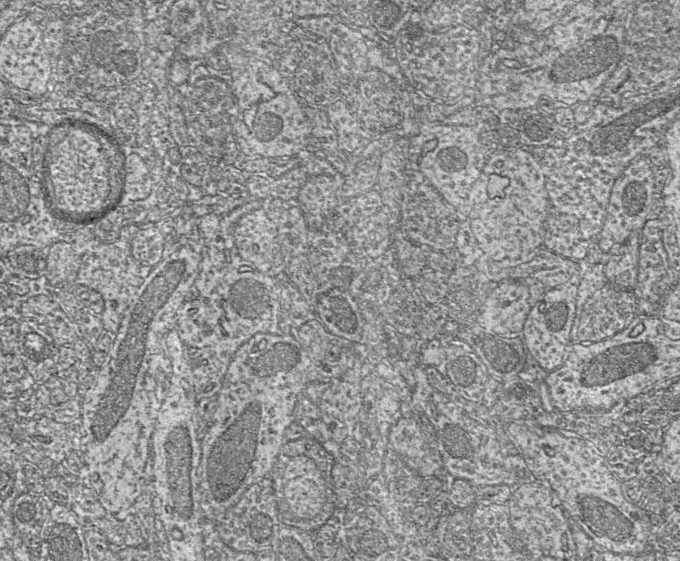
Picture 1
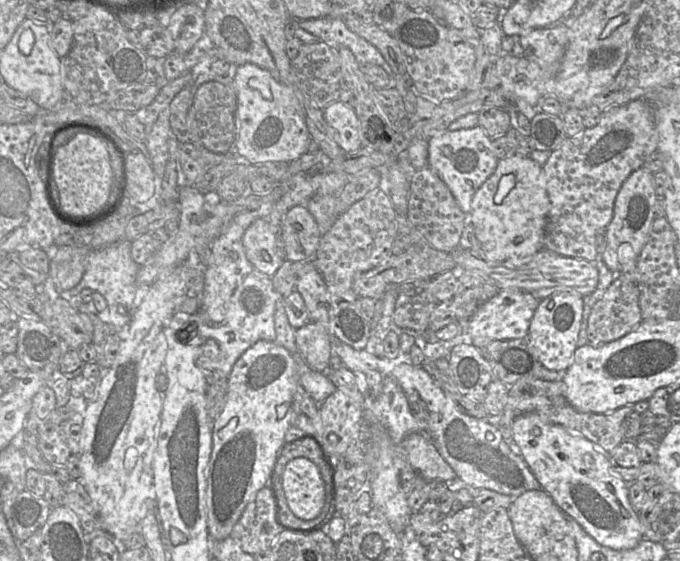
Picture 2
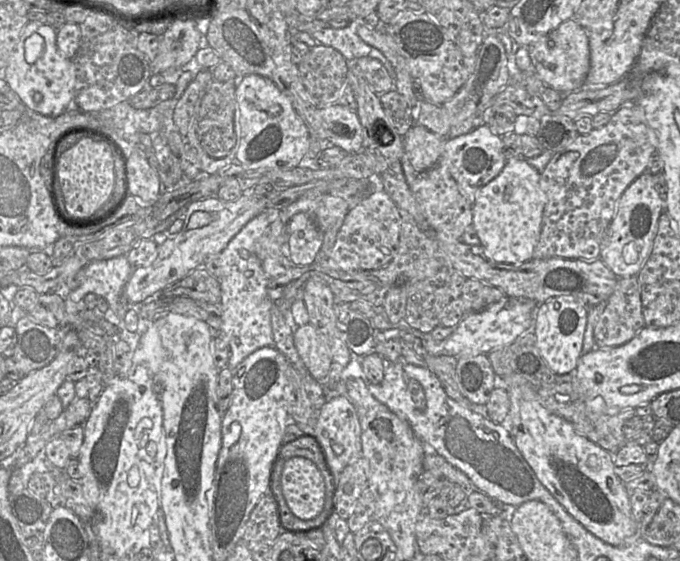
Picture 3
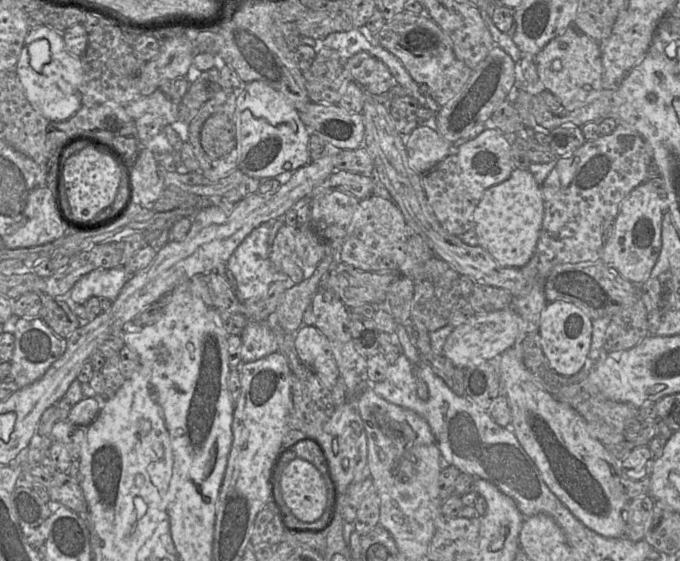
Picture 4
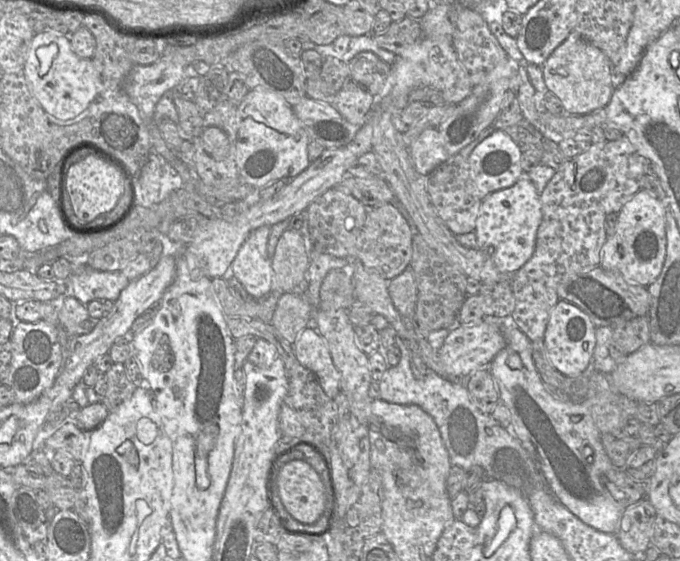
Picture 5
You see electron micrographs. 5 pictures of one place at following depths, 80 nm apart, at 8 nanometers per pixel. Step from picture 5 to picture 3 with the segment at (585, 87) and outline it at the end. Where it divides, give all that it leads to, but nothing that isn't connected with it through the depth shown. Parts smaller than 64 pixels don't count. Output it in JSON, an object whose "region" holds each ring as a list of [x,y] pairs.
{"region":[[[574,19],[563,22],[527,49],[534,72],[547,87],[563,95],[583,88],[590,69],[589,38],[587,31]]]}

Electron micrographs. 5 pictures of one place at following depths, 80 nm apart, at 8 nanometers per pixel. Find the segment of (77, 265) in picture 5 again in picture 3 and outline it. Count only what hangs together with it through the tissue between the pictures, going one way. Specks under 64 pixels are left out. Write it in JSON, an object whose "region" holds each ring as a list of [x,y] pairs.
{"region":[[[127,255],[91,261],[83,268],[83,279],[80,284],[72,289],[65,299],[79,302],[86,294],[95,293],[107,300],[108,309],[124,319],[129,307],[141,305],[127,302],[123,295],[125,285],[133,270],[134,267],[130,264]]]}

